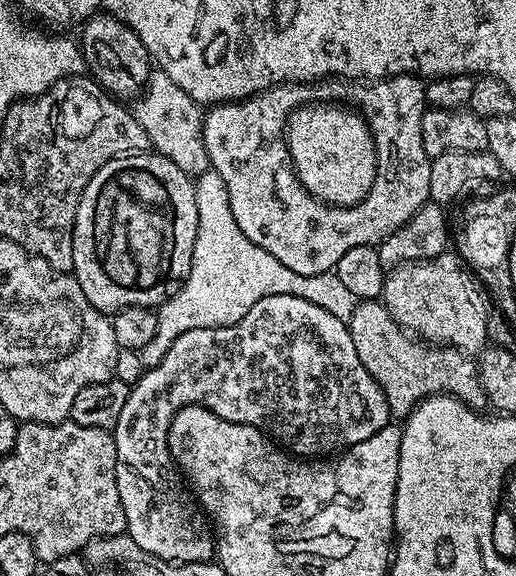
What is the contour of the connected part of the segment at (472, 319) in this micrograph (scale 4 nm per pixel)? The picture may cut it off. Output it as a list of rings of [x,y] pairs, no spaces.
[[[454,252],[390,270],[383,283],[381,300],[401,328],[428,343],[459,349],[468,355],[482,354],[488,348],[489,298],[483,286],[475,280],[474,273]]]

